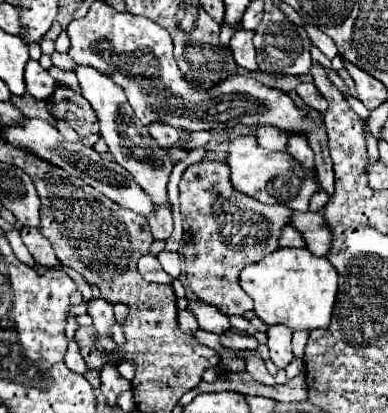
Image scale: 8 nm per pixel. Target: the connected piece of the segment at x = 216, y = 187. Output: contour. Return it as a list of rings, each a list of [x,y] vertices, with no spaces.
[[[199,161],[189,165],[183,171],[179,181],[179,211],[183,215],[183,257],[185,257],[185,277],[193,293],[209,303],[215,305],[225,315],[243,315],[253,309],[253,301],[239,285],[239,273],[267,253],[273,253],[279,243],[281,227],[289,223],[289,207],[285,205],[263,205],[249,195],[241,195],[229,183],[229,165],[223,161]]]

